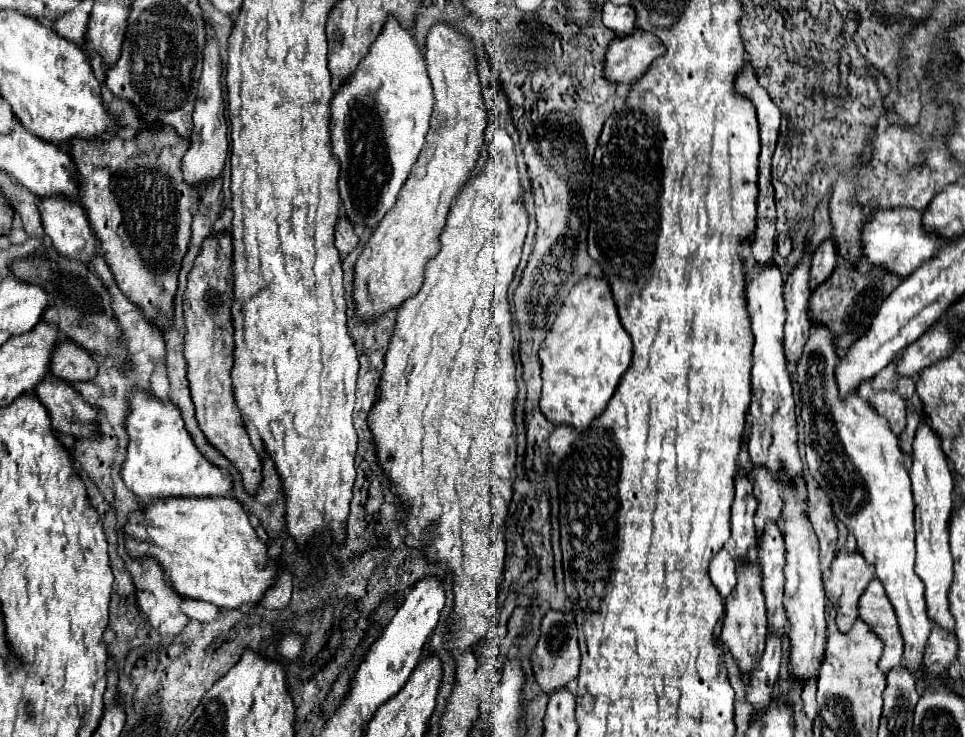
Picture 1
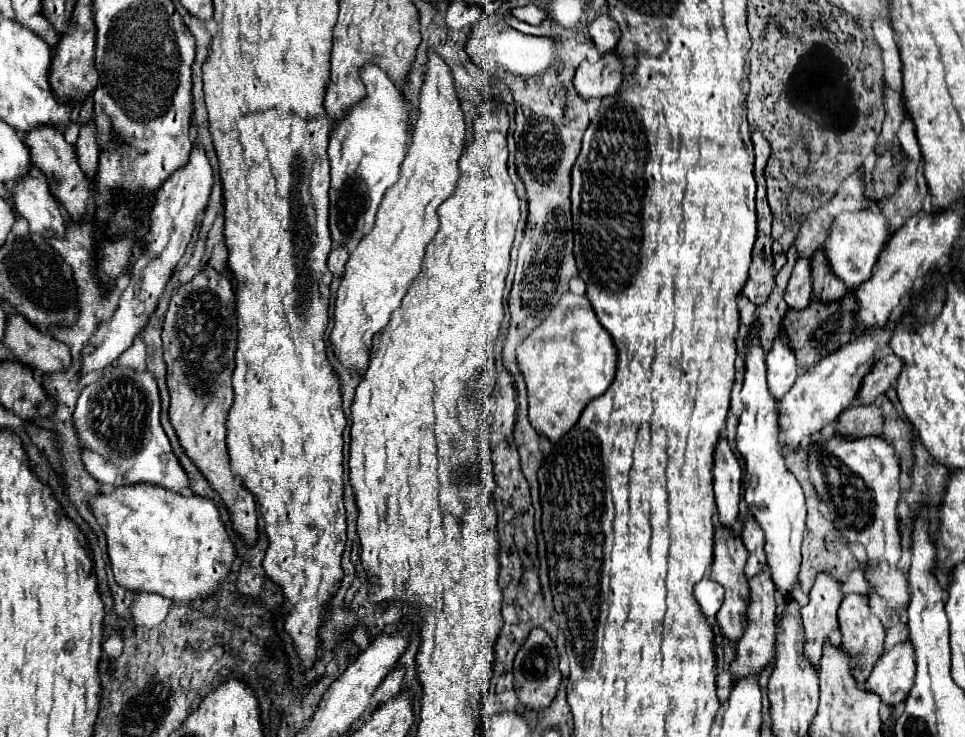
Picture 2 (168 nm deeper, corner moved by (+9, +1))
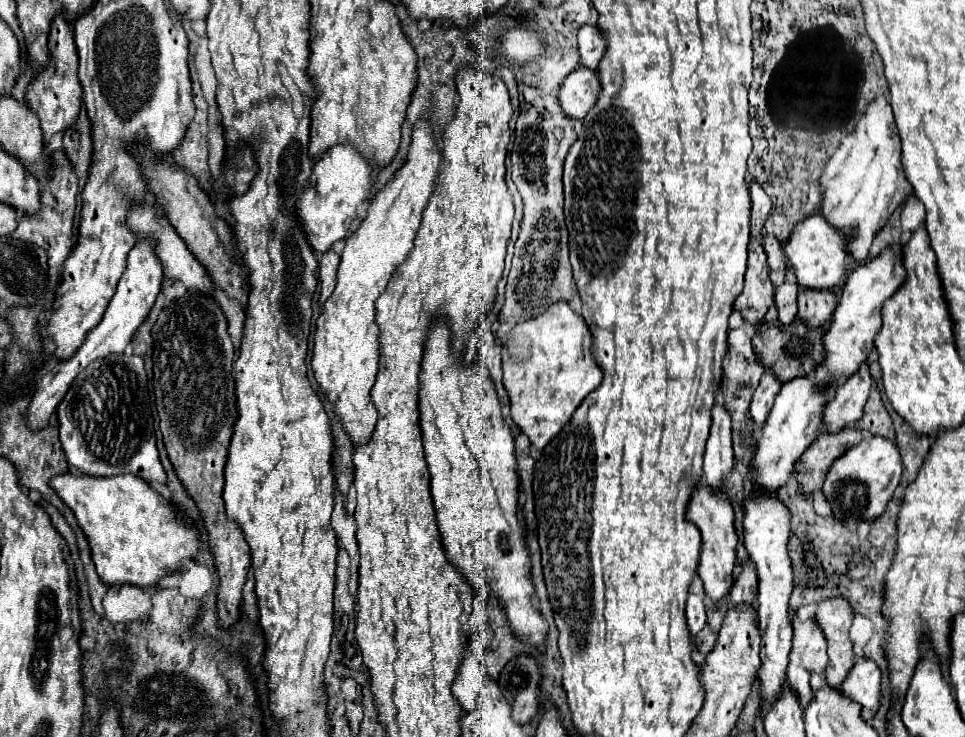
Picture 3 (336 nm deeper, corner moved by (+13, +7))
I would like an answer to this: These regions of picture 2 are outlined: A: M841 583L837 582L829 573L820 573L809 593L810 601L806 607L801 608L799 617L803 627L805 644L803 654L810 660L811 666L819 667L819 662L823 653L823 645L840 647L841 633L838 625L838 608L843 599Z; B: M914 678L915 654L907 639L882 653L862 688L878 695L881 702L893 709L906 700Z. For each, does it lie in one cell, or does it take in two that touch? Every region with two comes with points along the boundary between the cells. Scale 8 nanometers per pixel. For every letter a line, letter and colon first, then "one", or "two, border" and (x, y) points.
A: one
B: one

